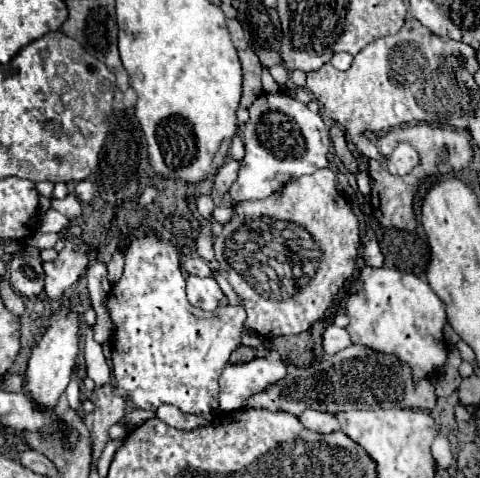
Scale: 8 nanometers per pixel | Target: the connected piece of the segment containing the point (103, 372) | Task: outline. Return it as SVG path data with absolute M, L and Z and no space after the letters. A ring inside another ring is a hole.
M92 327L86 329L84 355L86 355L88 377L94 379L94 383L96 383L98 387L110 383L110 367L108 367L101 345L98 345L98 343L92 339Z

